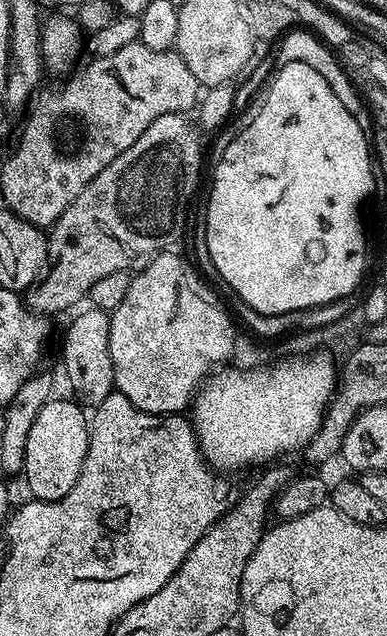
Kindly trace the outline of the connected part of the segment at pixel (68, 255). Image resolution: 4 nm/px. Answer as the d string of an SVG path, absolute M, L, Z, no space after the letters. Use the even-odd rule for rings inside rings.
M186 114L157 117L157 121L153 121L153 125L149 125L149 129L145 129L145 133L141 133L141 137L137 137L137 141L133 141L133 145L129 145L129 149L125 149L125 153L121 153L112 163L105 165L105 169L101 169L101 173L97 173L97 177L93 177L93 181L89 181L89 185L85 185L85 189L81 189L81 193L77 193L77 197L73 197L73 205L69 205L69 209L65 209L65 213L61 213L61 217L57 217L57 221L46 232L47 261L43 264L39 278L25 292L27 310L44 317L52 317L51 315L57 314L58 311L67 311L74 303L84 302L87 299L87 291L93 285L97 285L97 281L101 281L101 277L122 271L138 273L144 267L148 267L155 256L174 248L171 246L183 235L183 226L187 223L187 206L190 205L191 198L194 197L195 190L199 187L199 174L203 171L203 143L199 140L200 128L194 122L191 124L187 118Z

